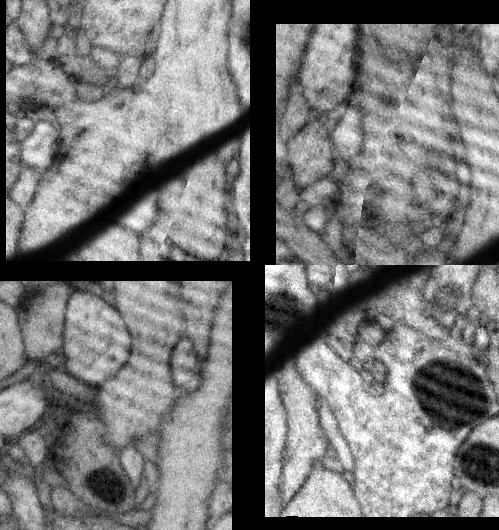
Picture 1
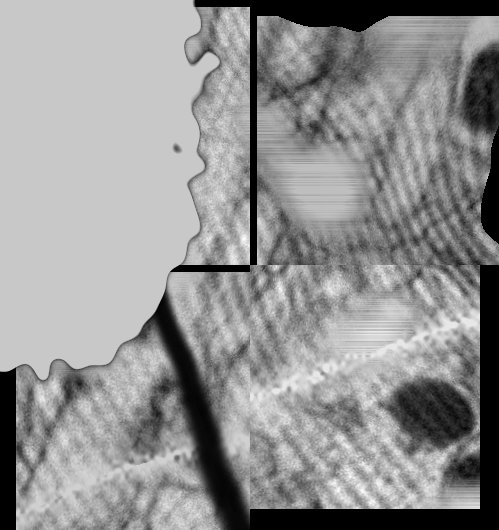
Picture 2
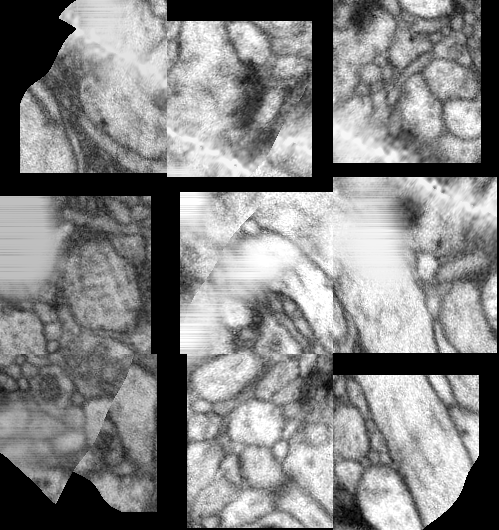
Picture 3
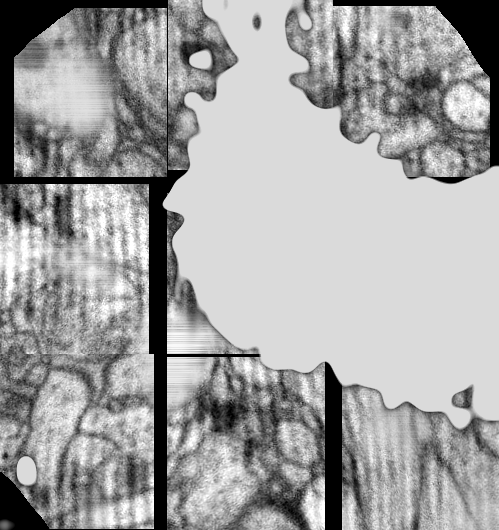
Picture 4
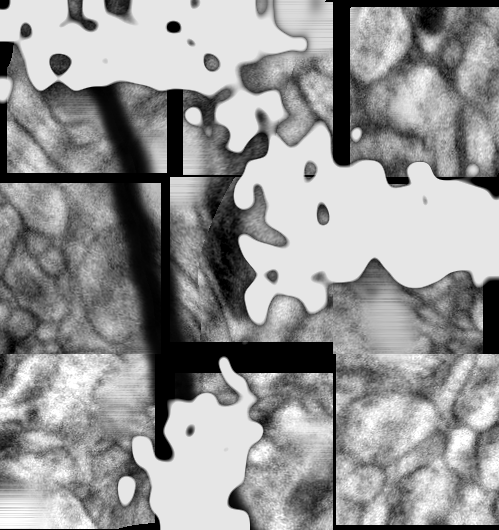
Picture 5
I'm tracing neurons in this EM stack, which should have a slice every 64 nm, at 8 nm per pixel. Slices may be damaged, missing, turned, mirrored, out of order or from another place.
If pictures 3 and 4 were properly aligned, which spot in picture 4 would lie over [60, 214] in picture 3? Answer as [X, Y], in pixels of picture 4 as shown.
[110, 141]

